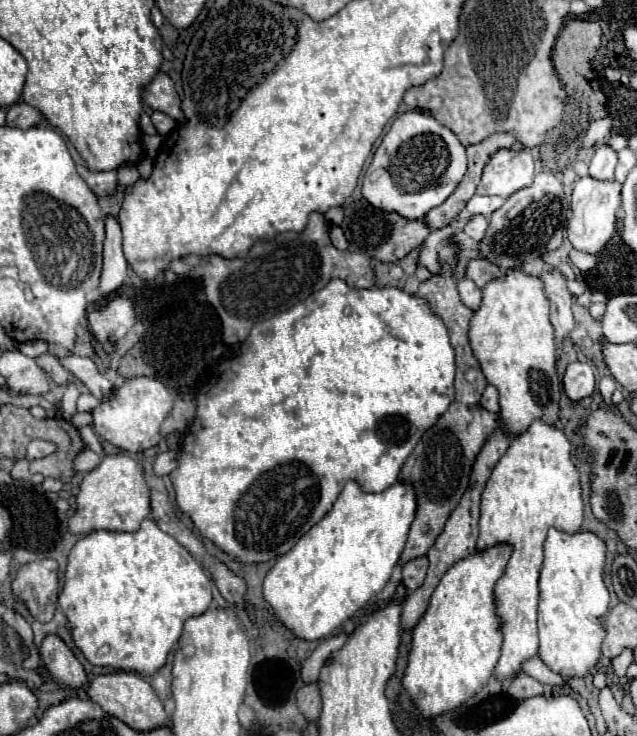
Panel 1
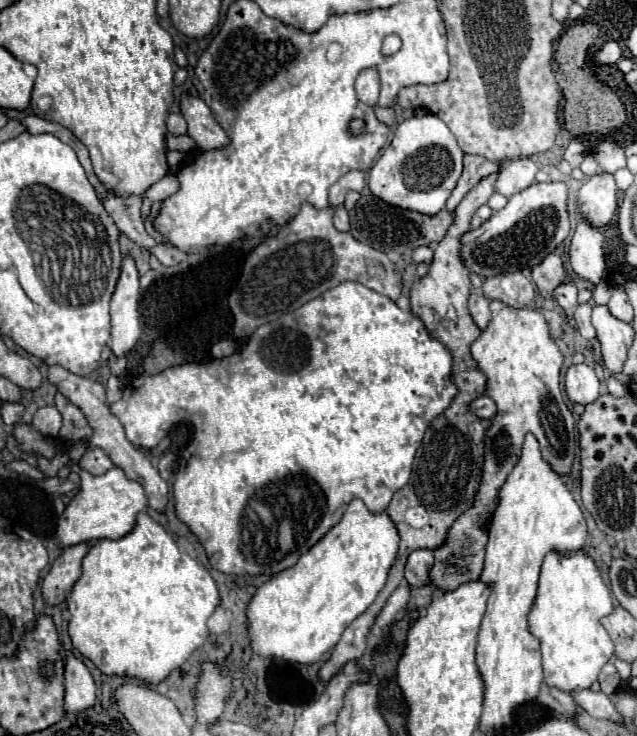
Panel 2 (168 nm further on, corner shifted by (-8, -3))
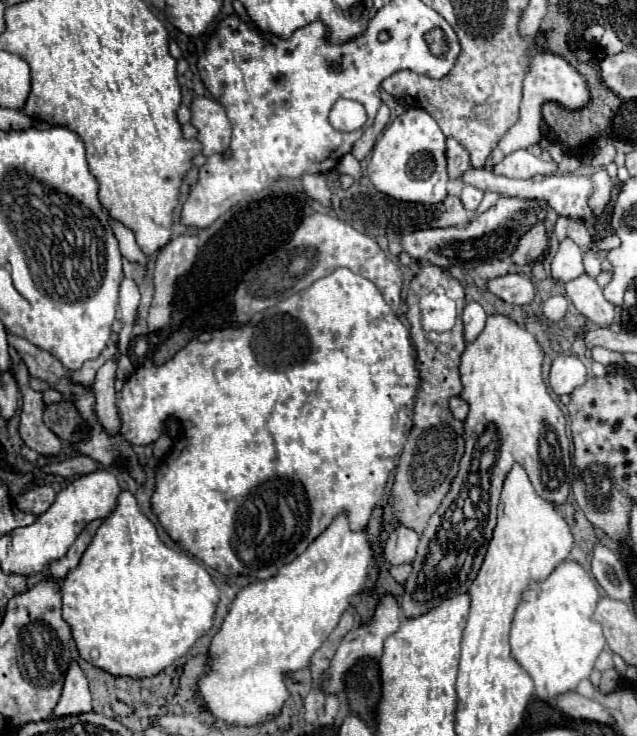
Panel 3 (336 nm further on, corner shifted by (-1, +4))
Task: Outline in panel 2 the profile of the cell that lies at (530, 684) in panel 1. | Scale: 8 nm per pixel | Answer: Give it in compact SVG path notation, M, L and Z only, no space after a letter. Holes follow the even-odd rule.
M541 684L541 690L537 694L537 702L543 704L545 708L549 708L551 712L559 714L559 716L573 716L575 712L575 702L571 698L569 692L563 692L563 690L557 690L553 686L547 686L547 684Z

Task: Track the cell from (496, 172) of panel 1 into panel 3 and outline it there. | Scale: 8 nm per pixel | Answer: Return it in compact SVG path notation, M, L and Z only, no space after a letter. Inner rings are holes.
M518 149L510 155L506 155L500 163L494 165L494 173L512 177L512 179L532 179L536 175L550 175L556 171L556 161L554 159L538 159L526 149Z

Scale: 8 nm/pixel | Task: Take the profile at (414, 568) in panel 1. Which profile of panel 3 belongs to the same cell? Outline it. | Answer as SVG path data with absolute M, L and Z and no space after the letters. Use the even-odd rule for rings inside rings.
M396 523L394 529L390 531L388 539L384 541L384 557L390 565L402 565L402 563L412 563L416 547L418 547L418 533L412 529Z

